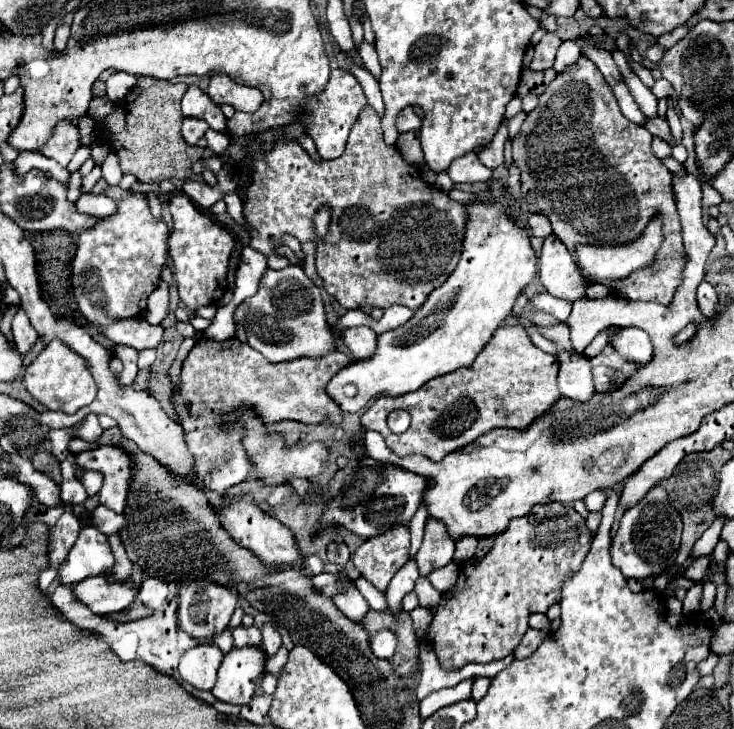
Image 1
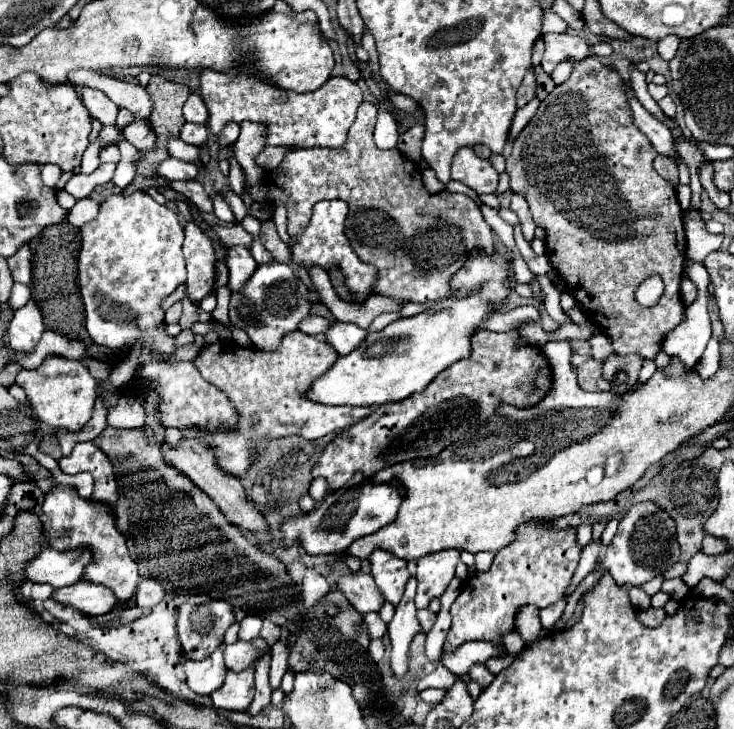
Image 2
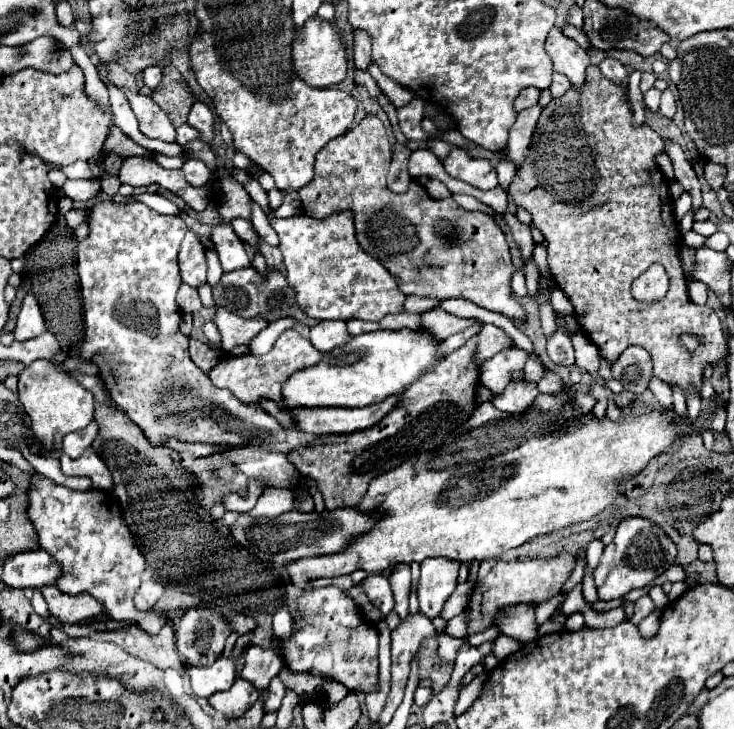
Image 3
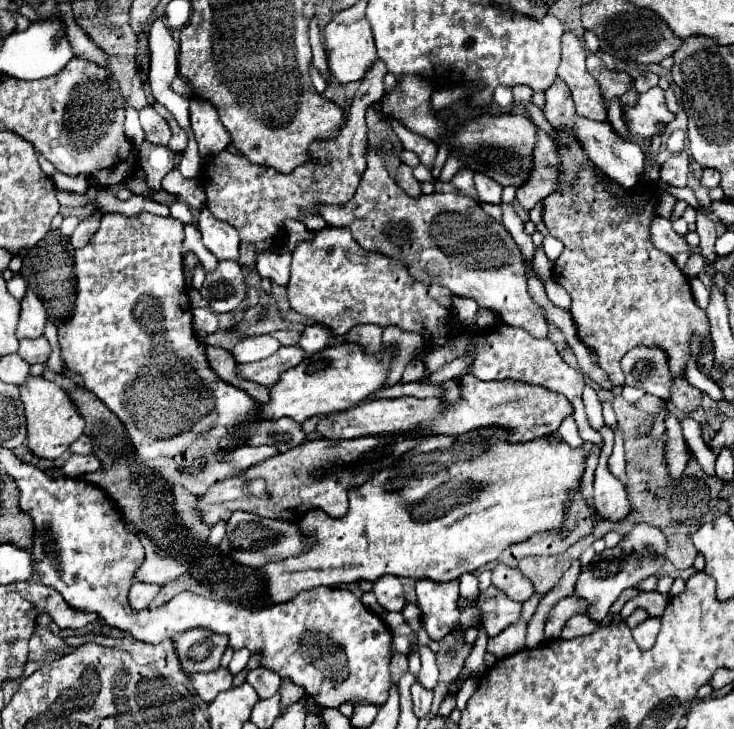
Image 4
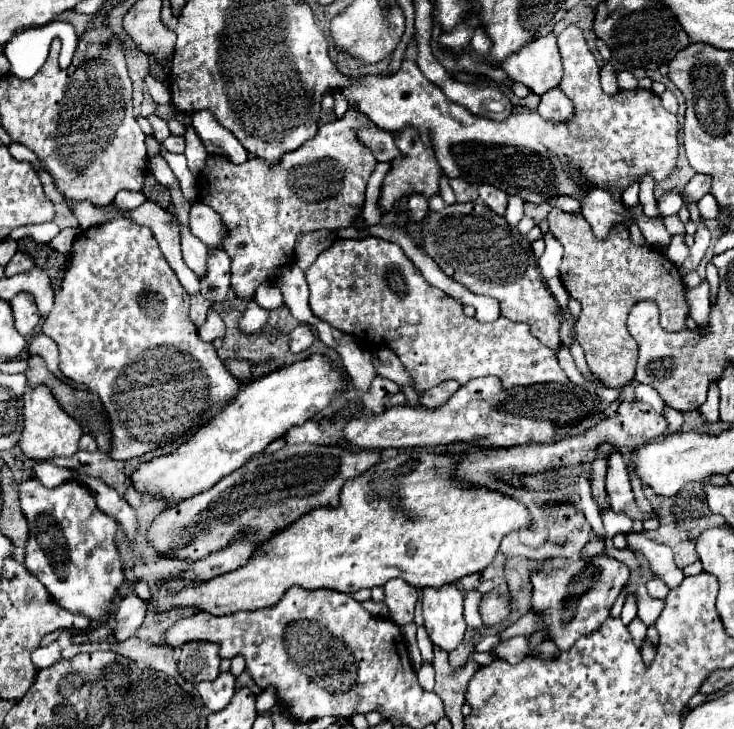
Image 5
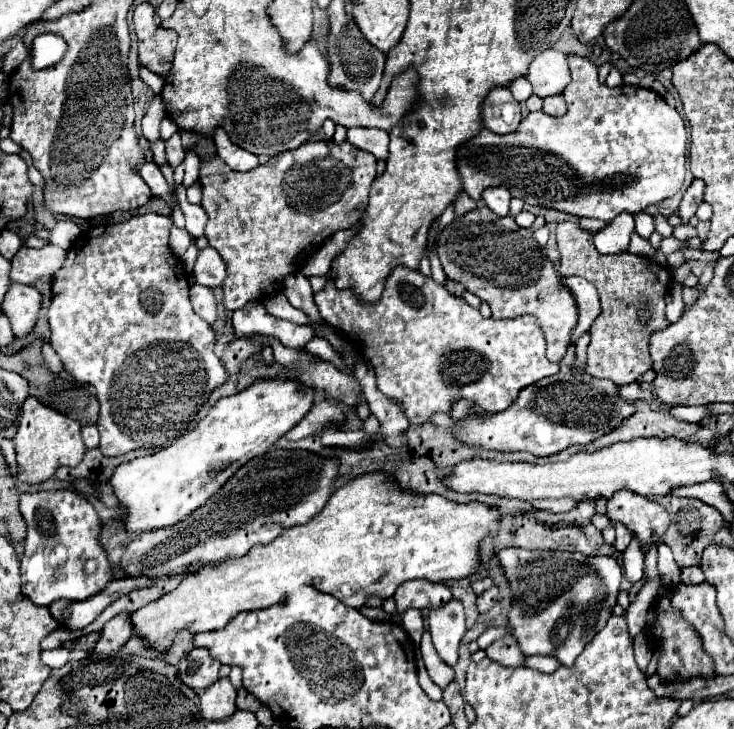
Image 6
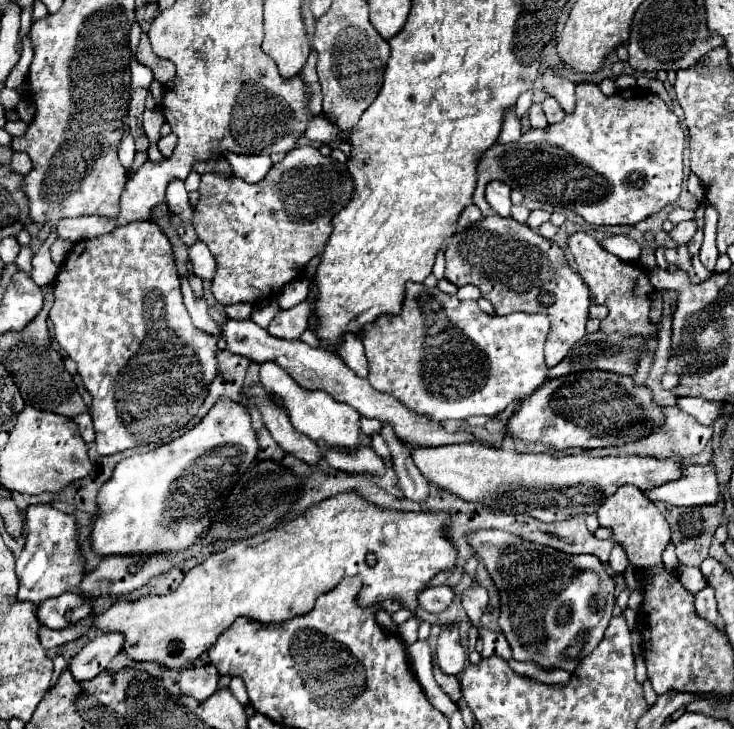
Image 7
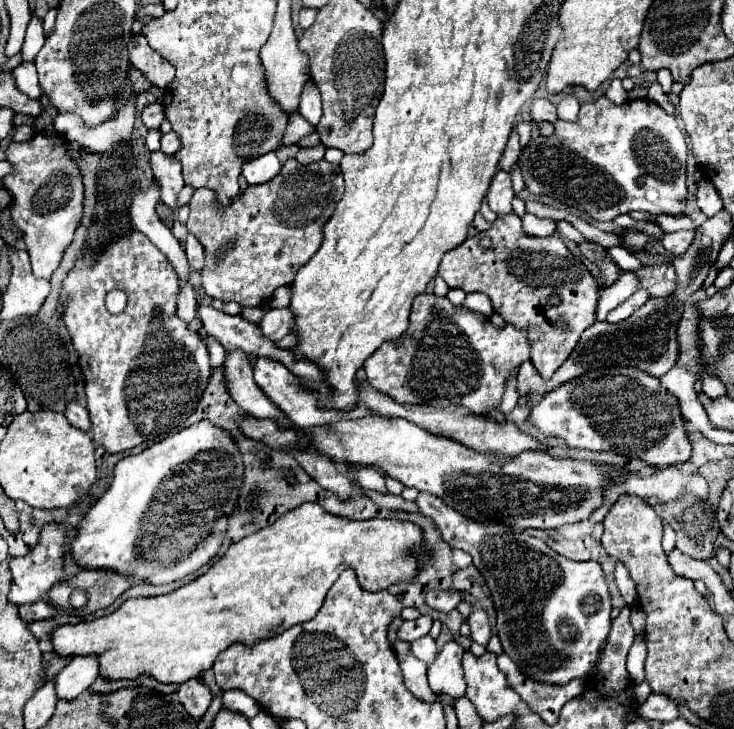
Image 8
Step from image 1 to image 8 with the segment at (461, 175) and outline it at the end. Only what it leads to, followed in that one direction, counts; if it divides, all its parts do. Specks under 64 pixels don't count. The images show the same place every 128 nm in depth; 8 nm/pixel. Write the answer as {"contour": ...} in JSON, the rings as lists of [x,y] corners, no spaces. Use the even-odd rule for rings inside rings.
{"contour":[[[500,170],[500,172],[496,174],[490,190],[488,190],[486,200],[488,200],[490,208],[492,208],[496,214],[508,214],[508,212],[512,212],[512,208],[510,208],[512,198],[514,198],[512,178],[510,178],[508,172],[502,172],[502,170]]]}

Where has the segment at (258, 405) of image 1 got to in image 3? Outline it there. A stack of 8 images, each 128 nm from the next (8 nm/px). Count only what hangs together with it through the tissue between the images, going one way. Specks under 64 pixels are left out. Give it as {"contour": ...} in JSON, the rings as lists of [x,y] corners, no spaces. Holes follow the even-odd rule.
{"contour":[[[284,330],[268,354],[264,354],[264,356],[246,354],[246,356],[238,356],[238,358],[226,356],[220,360],[218,366],[212,368],[212,372],[208,376],[210,376],[212,384],[216,384],[218,388],[232,390],[246,404],[258,404],[260,398],[270,398],[270,400],[282,404],[282,394],[280,394],[282,384],[294,372],[298,372],[306,366],[312,366],[318,360],[320,360],[320,352],[306,338],[302,338],[296,330]],[[390,396],[390,400],[382,400],[364,408],[294,408],[292,416],[296,418],[298,430],[314,436],[352,434],[378,424],[378,420],[394,410],[398,402],[400,396]]]}

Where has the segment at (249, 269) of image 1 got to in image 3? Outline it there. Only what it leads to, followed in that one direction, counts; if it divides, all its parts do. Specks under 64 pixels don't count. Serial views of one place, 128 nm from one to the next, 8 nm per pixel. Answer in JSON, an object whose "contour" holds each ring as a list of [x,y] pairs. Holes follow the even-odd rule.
{"contour":[[[216,224],[216,226],[212,226],[210,234],[212,234],[210,240],[220,256],[224,272],[250,266],[250,258],[246,254],[244,242],[236,236],[236,232],[230,224]]]}

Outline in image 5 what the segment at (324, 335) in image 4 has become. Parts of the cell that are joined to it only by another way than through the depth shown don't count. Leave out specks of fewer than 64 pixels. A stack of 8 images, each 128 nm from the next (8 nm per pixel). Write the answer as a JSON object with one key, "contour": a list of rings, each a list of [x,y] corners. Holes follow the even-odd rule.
{"contour":[[[306,324],[296,326],[288,334],[288,346],[290,346],[292,352],[304,352],[312,342],[314,342],[314,332]]]}

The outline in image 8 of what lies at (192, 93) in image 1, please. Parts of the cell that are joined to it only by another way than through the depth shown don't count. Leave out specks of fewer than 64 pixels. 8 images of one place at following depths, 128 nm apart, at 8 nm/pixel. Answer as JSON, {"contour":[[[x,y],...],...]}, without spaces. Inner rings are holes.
{"contour":[[[270,152],[270,154],[264,154],[256,160],[250,160],[242,166],[242,176],[248,180],[250,186],[254,184],[264,184],[264,182],[270,182],[282,168],[282,162],[278,160],[276,152]]]}

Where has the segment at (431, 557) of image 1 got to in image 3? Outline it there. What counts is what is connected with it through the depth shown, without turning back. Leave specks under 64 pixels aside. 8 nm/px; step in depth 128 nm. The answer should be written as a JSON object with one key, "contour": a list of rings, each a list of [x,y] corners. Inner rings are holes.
{"contour":[[[430,558],[420,564],[422,574],[418,580],[418,602],[420,610],[426,618],[434,620],[440,616],[444,602],[450,598],[450,594],[458,586],[458,562],[442,560],[442,558]]]}

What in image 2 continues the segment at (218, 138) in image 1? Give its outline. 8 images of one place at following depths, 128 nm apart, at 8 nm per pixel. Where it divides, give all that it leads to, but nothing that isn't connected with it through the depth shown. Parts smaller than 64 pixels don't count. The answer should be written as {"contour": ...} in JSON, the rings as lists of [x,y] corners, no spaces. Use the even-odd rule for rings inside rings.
{"contour":[[[244,68],[234,76],[214,70],[202,70],[200,92],[210,112],[210,128],[216,136],[230,120],[238,124],[262,122],[268,132],[266,146],[286,146],[288,150],[314,146],[340,148],[346,142],[348,128],[352,126],[356,110],[360,106],[360,88],[348,78],[334,76],[320,90],[310,94],[298,94],[280,90],[278,86],[266,82],[254,68]]]}

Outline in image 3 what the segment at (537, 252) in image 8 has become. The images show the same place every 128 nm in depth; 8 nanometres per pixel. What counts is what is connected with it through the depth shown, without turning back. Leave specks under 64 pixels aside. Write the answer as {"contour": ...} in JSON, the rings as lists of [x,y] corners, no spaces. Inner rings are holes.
{"contour":[[[366,116],[354,130],[330,140],[316,156],[314,164],[314,180],[300,190],[304,212],[312,218],[326,218],[330,214],[350,210],[354,214],[356,238],[360,246],[374,258],[378,258],[390,274],[398,278],[398,286],[406,294],[416,296],[434,296],[440,300],[446,298],[466,298],[486,310],[500,312],[516,322],[526,322],[526,312],[512,296],[512,274],[514,264],[510,258],[510,250],[502,230],[496,222],[480,212],[480,210],[464,210],[452,198],[432,200],[428,192],[412,182],[410,190],[404,194],[394,194],[386,186],[386,172],[390,168],[390,140],[378,116]]]}

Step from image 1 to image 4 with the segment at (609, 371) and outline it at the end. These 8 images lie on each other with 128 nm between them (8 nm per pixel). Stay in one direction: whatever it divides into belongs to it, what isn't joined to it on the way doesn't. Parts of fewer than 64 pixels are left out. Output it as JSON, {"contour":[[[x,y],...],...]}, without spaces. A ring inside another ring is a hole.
{"contour":[[[636,346],[622,358],[626,386],[638,386],[648,394],[670,400],[674,374],[670,372],[666,352],[658,346]]]}

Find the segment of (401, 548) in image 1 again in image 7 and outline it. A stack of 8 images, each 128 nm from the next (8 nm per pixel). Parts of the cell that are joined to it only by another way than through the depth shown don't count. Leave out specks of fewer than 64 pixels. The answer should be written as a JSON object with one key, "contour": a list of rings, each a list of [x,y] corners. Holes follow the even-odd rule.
{"contour":[[[434,664],[434,678],[436,678],[436,682],[442,686],[442,690],[458,704],[460,702],[460,698],[462,698],[462,692],[460,692],[460,684],[458,684],[458,680],[456,680],[456,676],[448,676],[448,674],[442,674],[440,670],[438,670],[438,666]]]}

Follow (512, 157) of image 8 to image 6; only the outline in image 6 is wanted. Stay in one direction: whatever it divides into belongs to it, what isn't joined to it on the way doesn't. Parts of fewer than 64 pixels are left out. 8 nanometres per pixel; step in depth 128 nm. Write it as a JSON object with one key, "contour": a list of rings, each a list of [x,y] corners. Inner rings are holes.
{"contour":[[[494,88],[484,100],[484,126],[496,134],[514,132],[522,120],[522,114],[522,104],[516,102],[512,92],[506,88]]]}

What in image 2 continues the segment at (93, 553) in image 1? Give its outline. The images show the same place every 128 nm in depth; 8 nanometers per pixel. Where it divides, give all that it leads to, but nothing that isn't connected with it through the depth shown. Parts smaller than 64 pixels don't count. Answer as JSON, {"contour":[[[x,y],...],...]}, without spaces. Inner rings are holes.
{"contour":[[[44,548],[36,558],[24,566],[24,580],[50,584],[54,588],[70,586],[80,580],[82,568],[92,562],[88,550],[74,550],[68,554],[56,552],[54,548]]]}

